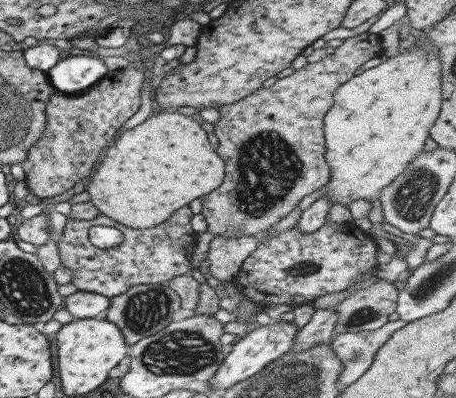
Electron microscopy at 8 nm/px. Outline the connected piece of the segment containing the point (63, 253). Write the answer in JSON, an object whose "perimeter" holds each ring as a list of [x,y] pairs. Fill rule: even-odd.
{"perimeter":[[[183,207],[157,226],[143,229],[125,227],[102,214],[89,221],[69,219],[56,242],[60,265],[69,269],[70,283],[79,291],[98,293],[108,298],[121,295],[135,285],[167,284],[172,277],[189,271],[189,259],[197,235],[191,230],[191,217],[189,207]],[[91,226],[118,229],[122,233],[121,243],[107,250],[93,246],[88,239],[88,229]]]}

